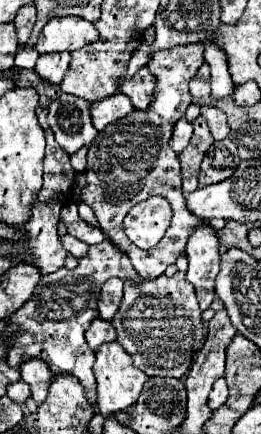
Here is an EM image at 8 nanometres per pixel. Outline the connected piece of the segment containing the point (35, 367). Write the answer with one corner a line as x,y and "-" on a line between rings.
32,358
28,362
22,362
20,372
22,372
22,380
30,384
32,398
36,400
36,404
42,404
46,400
50,388
50,376
52,376
48,364
44,364
44,360
40,358

